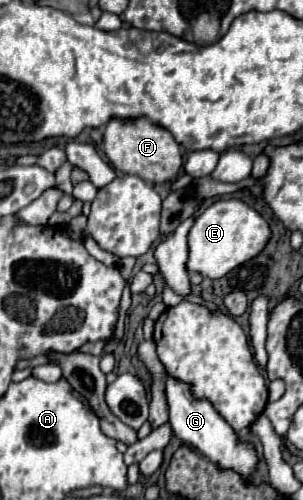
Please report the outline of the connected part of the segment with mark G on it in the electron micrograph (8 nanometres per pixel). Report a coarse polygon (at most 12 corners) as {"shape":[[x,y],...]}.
{"shape":[[166,379],[174,435],[222,471],[250,479],[252,443],[190,387]]}

